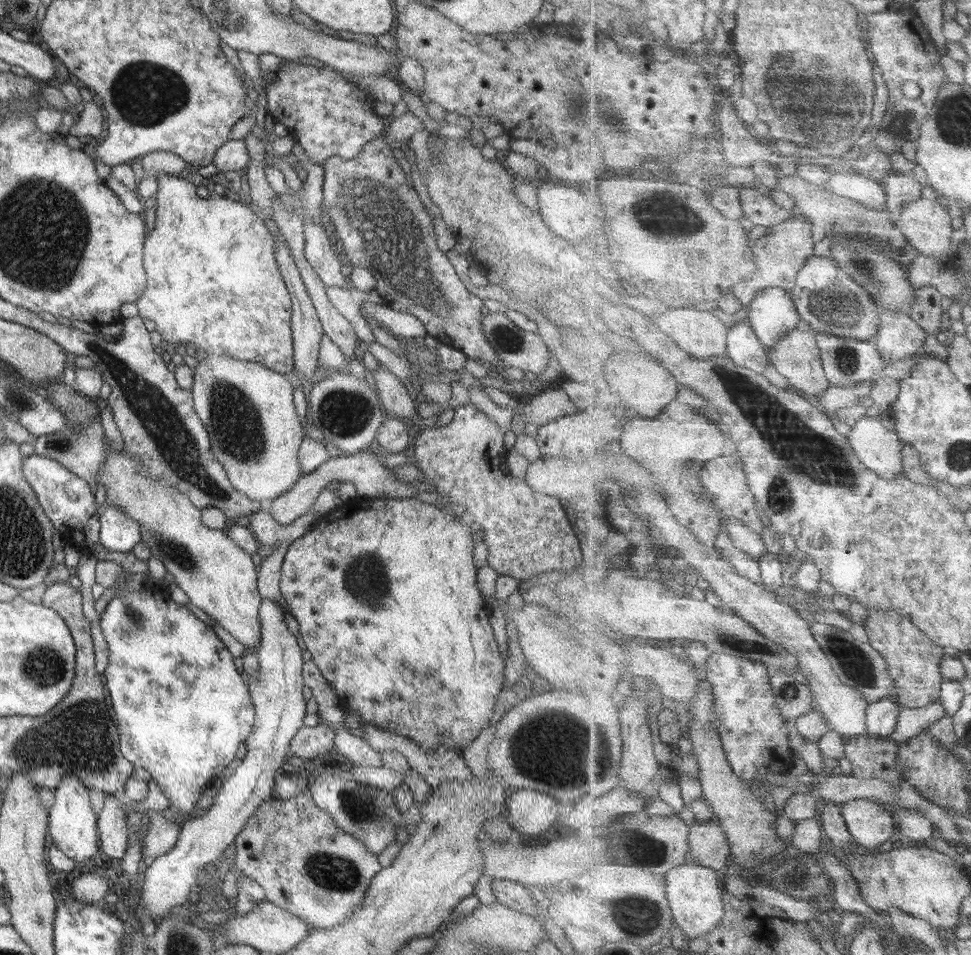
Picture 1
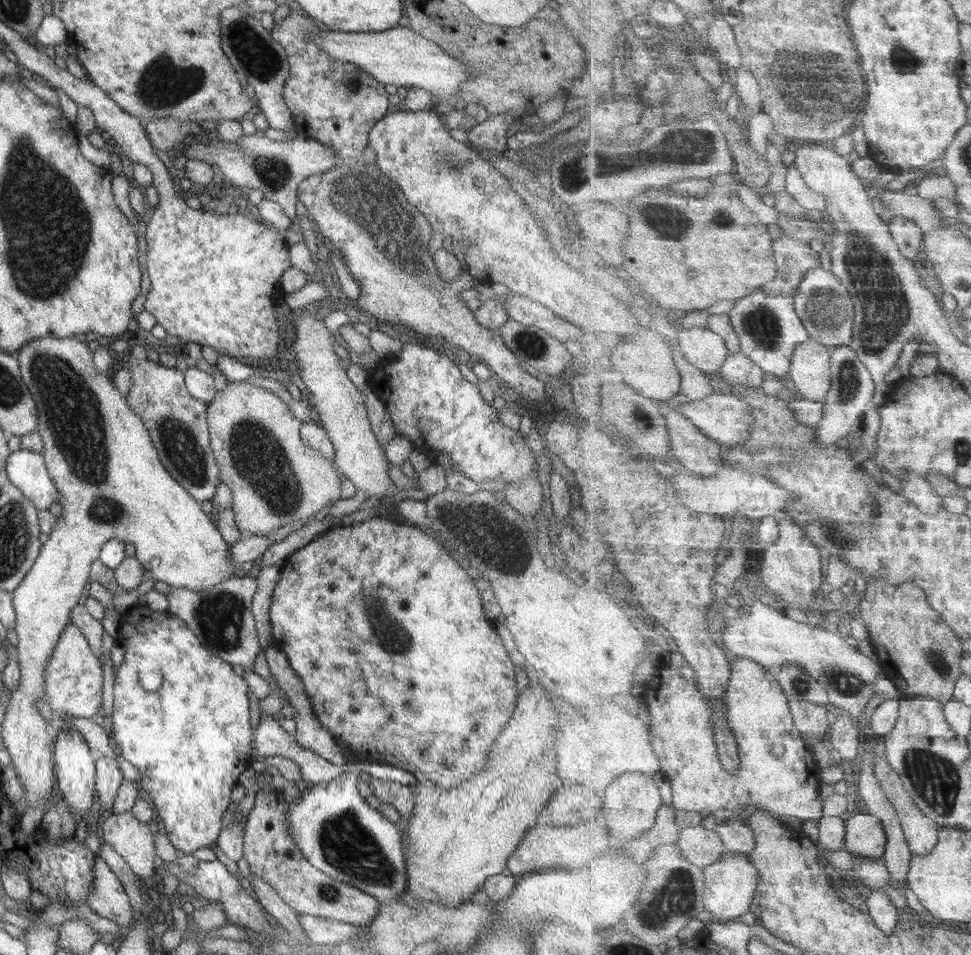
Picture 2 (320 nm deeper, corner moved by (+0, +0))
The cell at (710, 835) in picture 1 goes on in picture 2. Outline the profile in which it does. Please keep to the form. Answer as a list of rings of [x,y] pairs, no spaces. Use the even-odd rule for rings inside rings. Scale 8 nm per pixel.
[[[742,817],[733,818],[721,826],[716,826],[715,832],[723,840],[726,851],[748,855],[755,851],[755,834]]]

